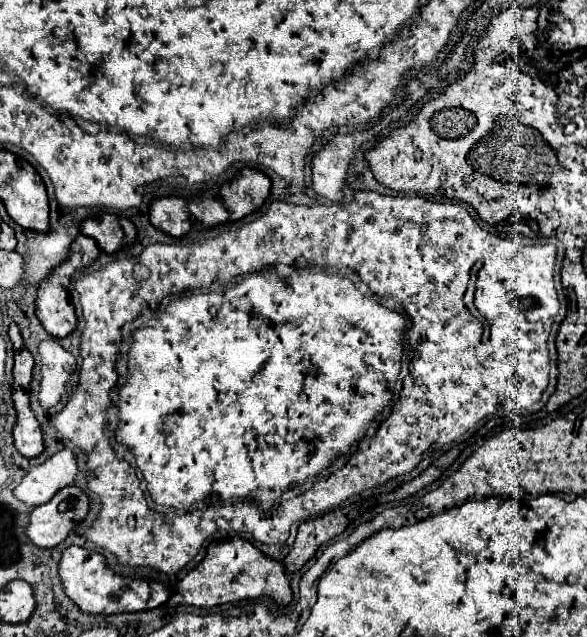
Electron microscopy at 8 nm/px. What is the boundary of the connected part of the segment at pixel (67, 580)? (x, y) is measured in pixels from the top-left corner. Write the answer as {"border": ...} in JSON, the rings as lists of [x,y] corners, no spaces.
{"border":[[[66,547],[62,551],[62,557],[58,561],[58,571],[62,579],[64,593],[80,607],[84,613],[130,613],[130,611],[146,611],[156,609],[158,605],[166,603],[170,597],[170,589],[158,581],[146,581],[146,579],[126,579],[116,575],[112,569],[108,569],[104,557],[94,551],[86,551],[82,547]]]}

